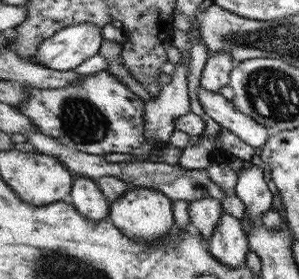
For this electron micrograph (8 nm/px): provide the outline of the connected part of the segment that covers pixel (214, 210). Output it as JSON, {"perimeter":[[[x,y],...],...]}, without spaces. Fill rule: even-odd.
{"perimeter":[[[206,197],[189,204],[191,229],[202,234],[202,239],[209,240],[222,218],[223,205],[218,199]]]}

